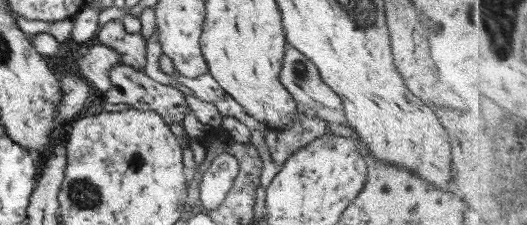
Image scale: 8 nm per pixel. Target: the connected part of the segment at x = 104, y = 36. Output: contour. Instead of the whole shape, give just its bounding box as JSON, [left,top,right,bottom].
[95,18,146,72]

